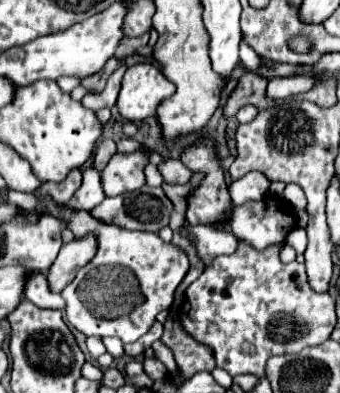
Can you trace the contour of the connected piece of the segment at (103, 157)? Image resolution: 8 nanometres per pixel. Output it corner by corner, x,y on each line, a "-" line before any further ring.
103,139
103,141
99,141
97,151
95,151
95,159
93,159
95,169
101,171
101,169
109,163
109,159
115,155
115,151
117,151
117,147
115,147
115,141
113,141
113,139

